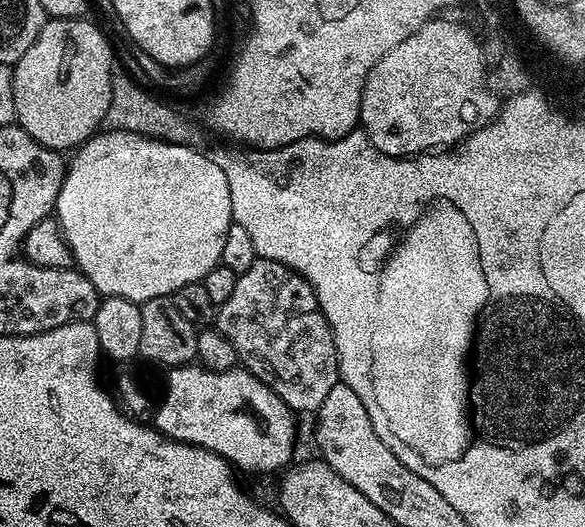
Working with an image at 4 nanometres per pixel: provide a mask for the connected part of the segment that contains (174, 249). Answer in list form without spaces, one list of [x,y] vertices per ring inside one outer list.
[[[101,130],[90,136],[72,153],[73,161],[71,159],[68,161],[63,186],[59,190],[55,219],[71,250],[77,271],[86,276],[91,286],[95,286],[95,290],[102,297],[127,298],[139,305],[145,304],[151,298],[172,297],[173,292],[179,290],[179,286],[187,286],[196,280],[204,281],[205,275],[221,263],[223,241],[227,238],[227,230],[234,223],[231,214],[231,190],[227,187],[227,174],[223,174],[223,170],[213,160],[212,155],[204,156],[203,153],[197,151],[201,150],[171,140],[148,140],[146,136],[130,132]]]

